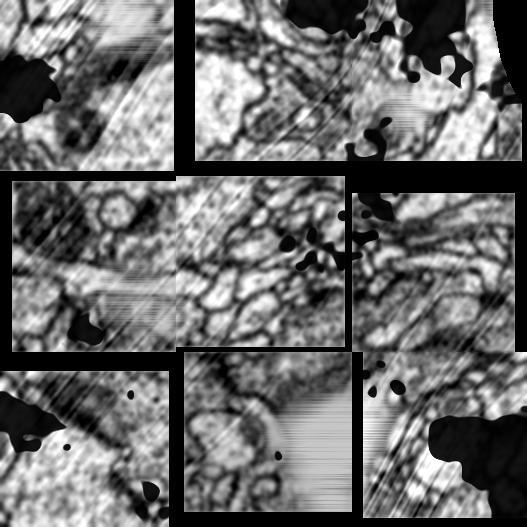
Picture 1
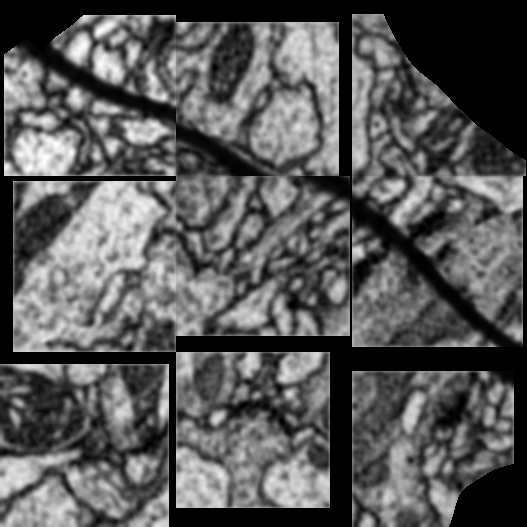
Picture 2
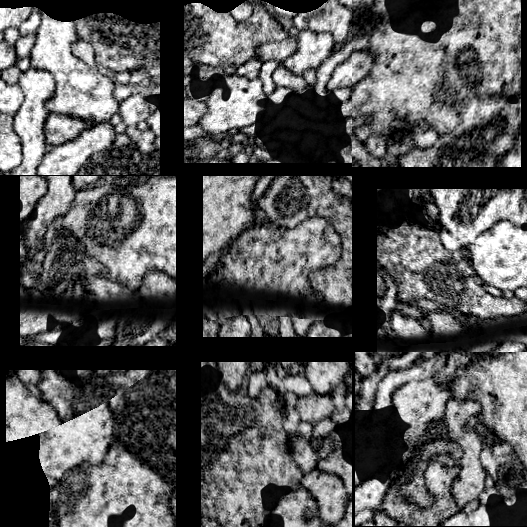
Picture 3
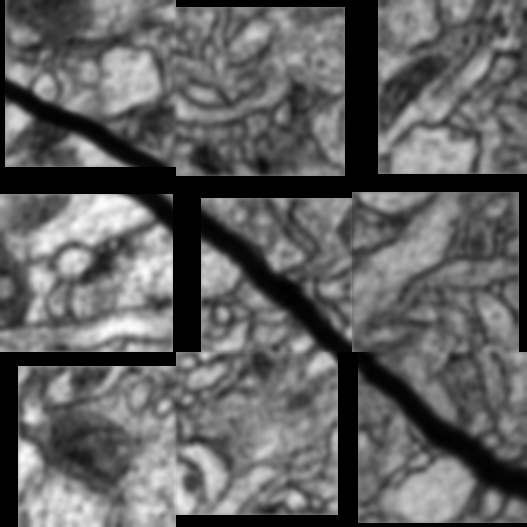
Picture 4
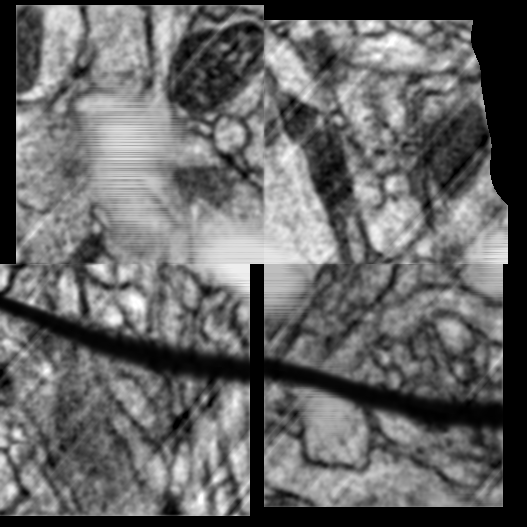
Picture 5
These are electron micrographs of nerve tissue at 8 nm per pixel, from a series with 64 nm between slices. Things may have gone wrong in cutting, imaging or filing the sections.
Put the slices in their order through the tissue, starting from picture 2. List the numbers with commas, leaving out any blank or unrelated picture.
2, 5, 1, 4, 3

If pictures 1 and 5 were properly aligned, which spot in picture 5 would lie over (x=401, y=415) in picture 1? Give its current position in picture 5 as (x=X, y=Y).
(x=14, y=394)

